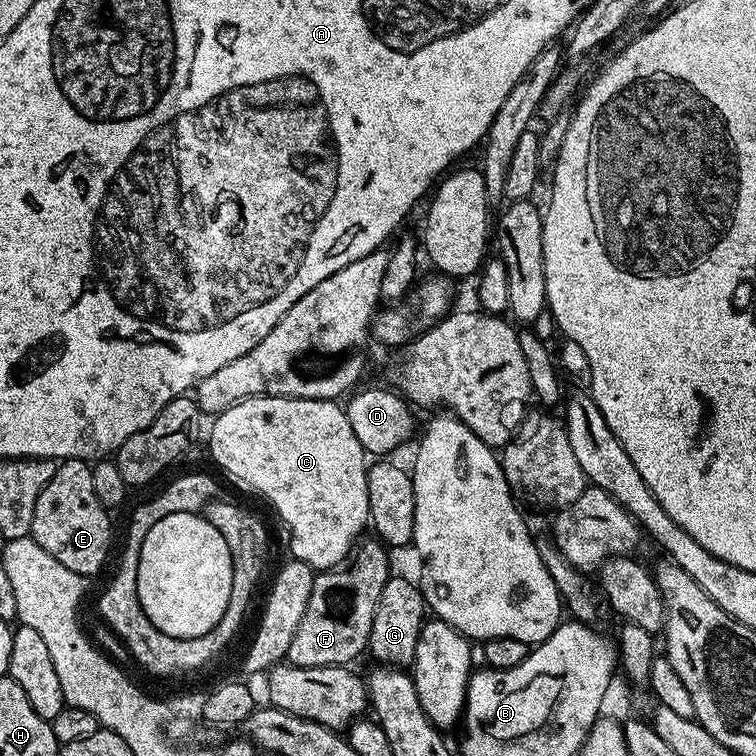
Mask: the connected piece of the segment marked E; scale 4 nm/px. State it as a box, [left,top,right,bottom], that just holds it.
[31,460,112,578]

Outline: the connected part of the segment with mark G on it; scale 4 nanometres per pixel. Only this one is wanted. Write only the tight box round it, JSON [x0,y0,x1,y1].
[367,575,425,669]

